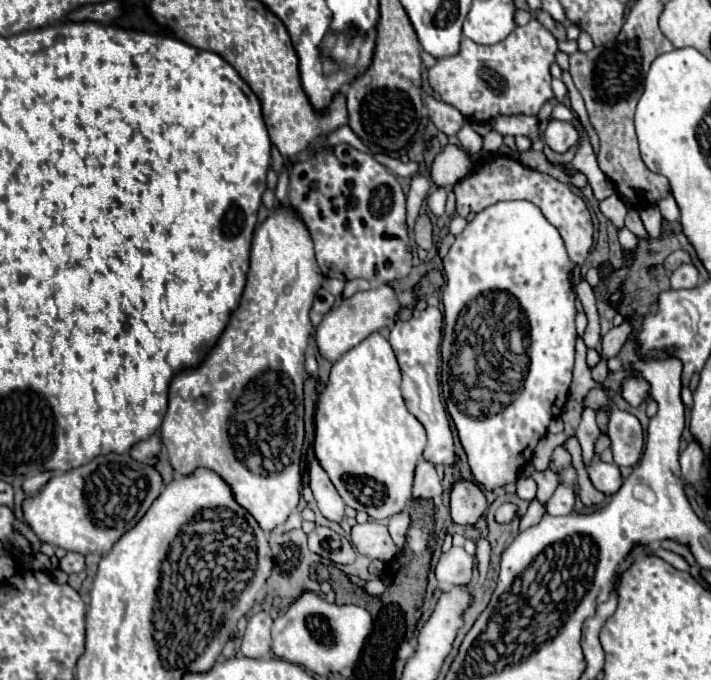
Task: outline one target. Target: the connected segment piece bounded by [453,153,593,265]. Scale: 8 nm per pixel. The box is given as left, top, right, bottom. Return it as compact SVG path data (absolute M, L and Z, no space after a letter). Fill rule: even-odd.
M487 153L481 161L475 163L473 171L465 179L453 185L453 193L457 199L459 217L467 217L469 213L479 213L499 201L517 201L517 199L531 201L541 209L543 217L555 229L559 229L559 235L565 241L567 255L575 265L583 265L589 257L589 251L593 245L593 221L585 201L579 195L575 195L569 185L557 181L547 173L535 171L509 155Z

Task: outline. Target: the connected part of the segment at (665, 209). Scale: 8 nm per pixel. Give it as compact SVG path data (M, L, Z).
M672 195L660 201L657 206L665 220L669 222L679 220L680 210Z

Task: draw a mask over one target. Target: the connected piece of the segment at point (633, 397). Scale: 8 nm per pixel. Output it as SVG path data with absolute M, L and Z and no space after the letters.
M631 375L625 379L623 383L623 397L633 405L637 407L645 397L647 397L647 391L649 391L649 385L647 381L643 381L639 375Z

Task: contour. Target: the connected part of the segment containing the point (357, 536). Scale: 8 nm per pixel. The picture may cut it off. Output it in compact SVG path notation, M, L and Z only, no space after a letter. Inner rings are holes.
M369 521L363 525L355 525L351 533L351 543L361 555L369 559L389 561L395 557L395 545L383 523Z

